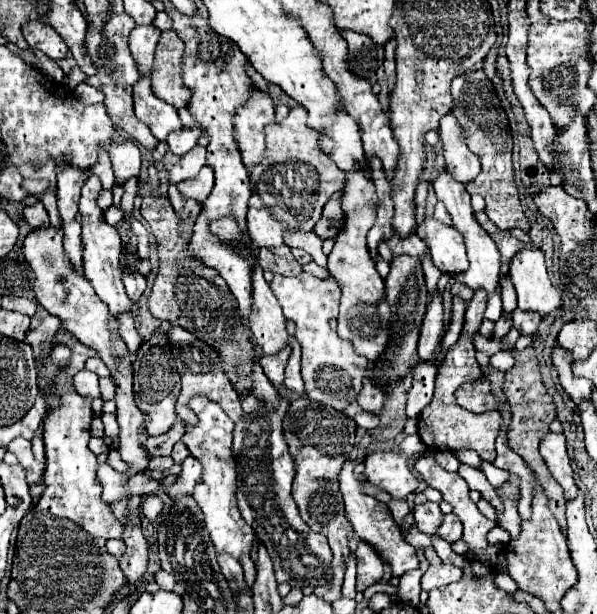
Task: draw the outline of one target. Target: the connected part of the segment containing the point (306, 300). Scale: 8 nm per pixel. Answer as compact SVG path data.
M300 273L298 277L274 277L274 295L282 305L284 317L294 319L296 323L298 343L302 349L304 391L310 399L320 401L328 407L336 407L338 411L346 409L352 401L356 401L368 367L368 361L354 351L352 343L340 339L330 327L330 319L338 315L340 293L342 291L334 277L318 279L310 273Z

